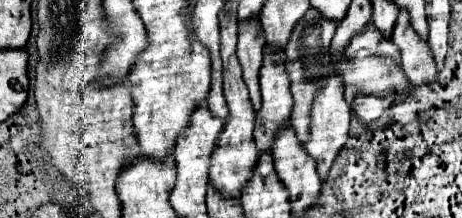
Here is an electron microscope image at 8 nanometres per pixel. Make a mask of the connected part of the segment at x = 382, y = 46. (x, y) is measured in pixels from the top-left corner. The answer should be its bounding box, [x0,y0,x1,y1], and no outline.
[345,24,399,60]

